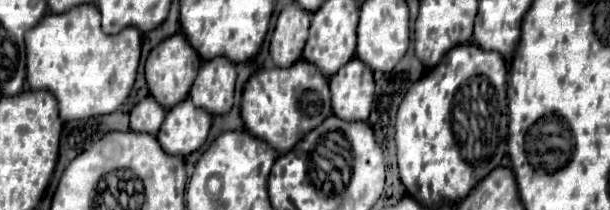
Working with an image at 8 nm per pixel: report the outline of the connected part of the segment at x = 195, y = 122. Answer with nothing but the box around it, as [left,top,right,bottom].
[156,100,212,156]

